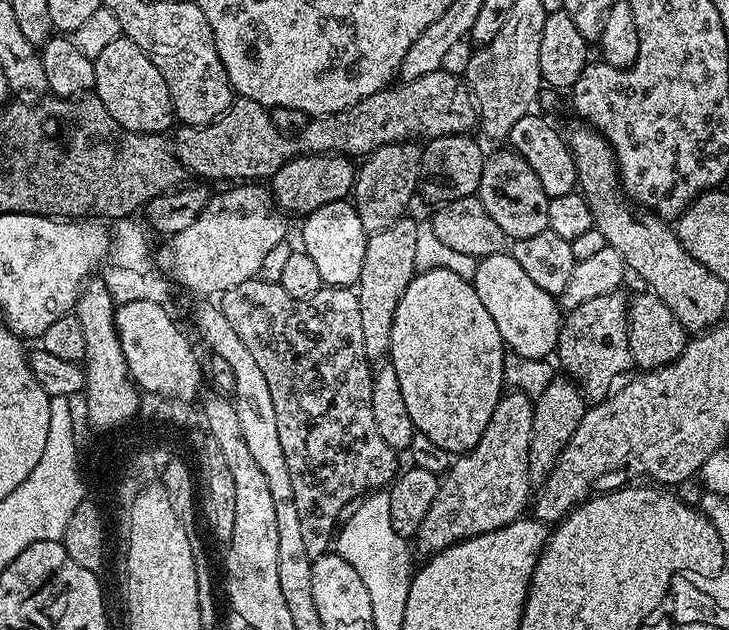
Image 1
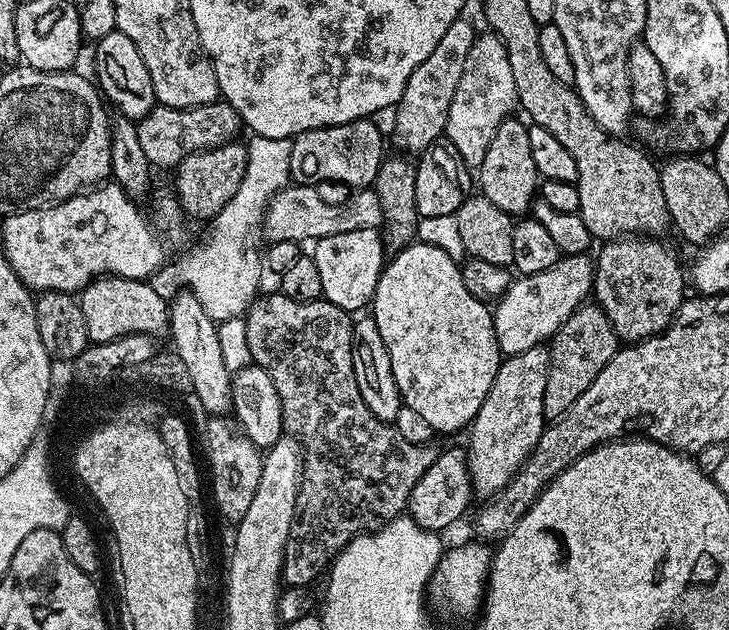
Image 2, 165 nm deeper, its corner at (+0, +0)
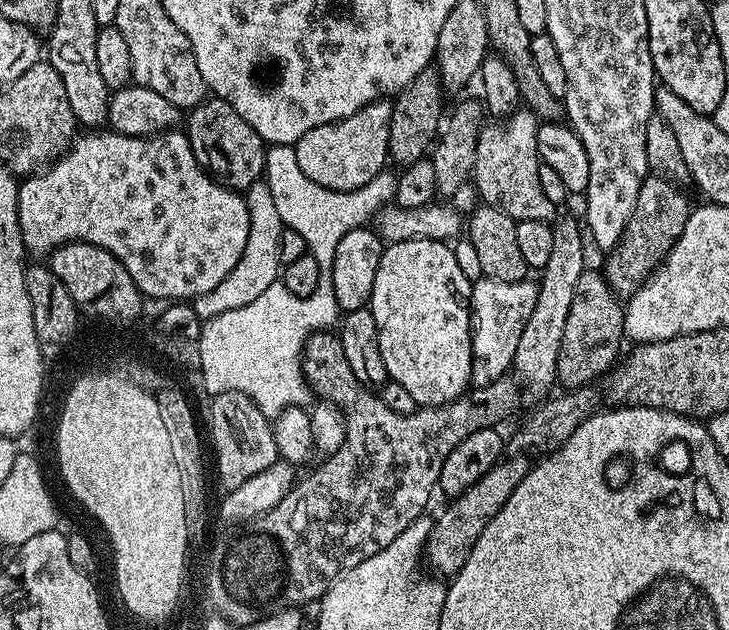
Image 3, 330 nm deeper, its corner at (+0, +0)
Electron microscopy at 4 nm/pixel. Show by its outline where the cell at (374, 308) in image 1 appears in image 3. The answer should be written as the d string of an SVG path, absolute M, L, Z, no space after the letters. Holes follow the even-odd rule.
M429 66L422 70L422 74L418 74L418 78L414 78L414 82L410 82L401 92L397 92L392 100L392 113L390 114L390 142L388 143L388 155L391 163L399 166L407 166L425 159L429 155L430 149L433 147L434 141L437 139L438 133L442 128L442 116L440 120L440 107L444 104L444 96L446 97L446 89L440 82L440 74L435 67Z

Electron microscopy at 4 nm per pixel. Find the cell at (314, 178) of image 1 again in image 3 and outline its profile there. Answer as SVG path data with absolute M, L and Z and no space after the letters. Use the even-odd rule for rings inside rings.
M385 98L370 102L346 118L314 126L314 130L306 130L306 134L302 134L294 146L302 173L311 181L332 191L357 191L379 172L385 171L389 163L391 113L392 100Z

